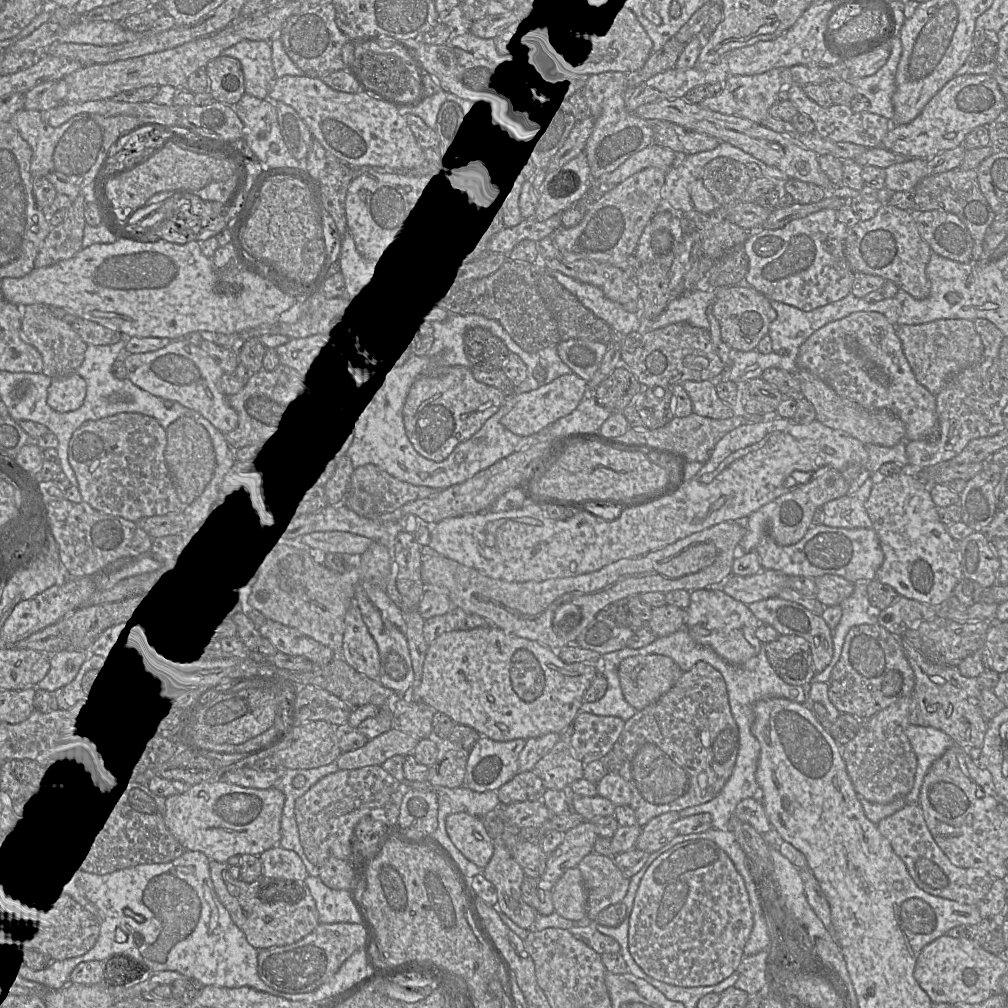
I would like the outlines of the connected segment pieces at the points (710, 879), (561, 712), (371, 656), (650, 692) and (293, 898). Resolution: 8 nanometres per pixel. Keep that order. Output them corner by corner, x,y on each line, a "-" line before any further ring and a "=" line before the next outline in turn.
685,840
657,857
642,877
630,916
628,946
637,965
658,981
688,988
713,986
737,970
752,927
745,883
729,856
711,840
=
489,625
467,631
449,630
440,635
427,648
420,685
412,685
407,697
427,704
449,716
455,724
469,726
480,736
493,741
528,740
565,731
579,714
584,694
597,674
595,666
566,664
559,658
557,651
=
355,597
345,614
341,657
356,671
377,680
380,661
377,644
365,625
=
660,654
627,657
618,668
623,696
637,711
668,693
683,673
674,660
=
210,861
210,877
213,887
219,901
229,912
232,921
244,933
248,943
255,949
263,950
293,944
309,935
319,925
319,914
315,901
305,884
292,882
286,887
279,888
274,885
273,879
264,875
254,882
247,883
233,879
229,874
229,867
228,863

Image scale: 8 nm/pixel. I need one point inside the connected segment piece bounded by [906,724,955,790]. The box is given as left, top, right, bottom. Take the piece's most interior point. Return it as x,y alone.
928,743

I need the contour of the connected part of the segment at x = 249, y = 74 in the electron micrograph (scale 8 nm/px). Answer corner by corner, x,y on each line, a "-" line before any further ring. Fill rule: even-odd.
242,40
226,49
222,55
240,61
247,94
259,99
268,97
277,78
272,62
270,40

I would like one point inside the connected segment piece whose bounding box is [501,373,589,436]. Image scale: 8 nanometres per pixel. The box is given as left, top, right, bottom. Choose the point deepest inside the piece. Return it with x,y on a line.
534,410

